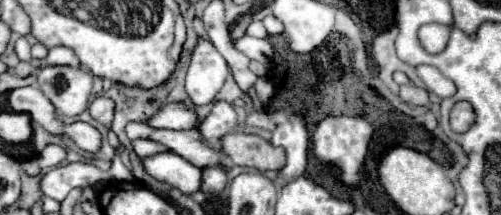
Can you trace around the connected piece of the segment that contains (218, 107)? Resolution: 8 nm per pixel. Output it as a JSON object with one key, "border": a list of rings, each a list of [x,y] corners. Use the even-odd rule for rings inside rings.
{"border":[[[219,100],[219,102],[215,102],[211,114],[201,122],[199,132],[201,132],[201,136],[205,140],[217,142],[225,134],[235,132],[237,126],[239,126],[239,122],[237,122],[237,112],[233,110],[233,106],[223,102],[223,100]]]}

